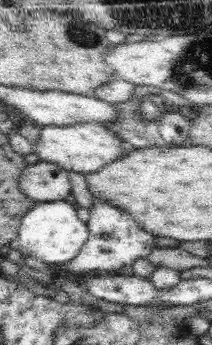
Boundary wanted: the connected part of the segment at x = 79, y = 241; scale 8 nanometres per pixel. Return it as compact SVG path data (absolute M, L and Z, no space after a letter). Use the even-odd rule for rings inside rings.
M68 202L35 204L20 219L17 228L19 246L26 248L28 254L49 265L64 264L74 260L80 249L86 244L89 235L86 225L76 217L76 210L77 206L68 204Z

